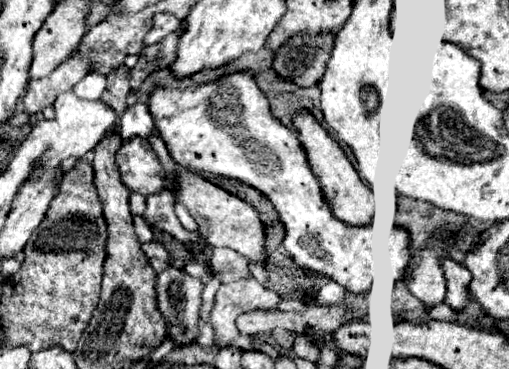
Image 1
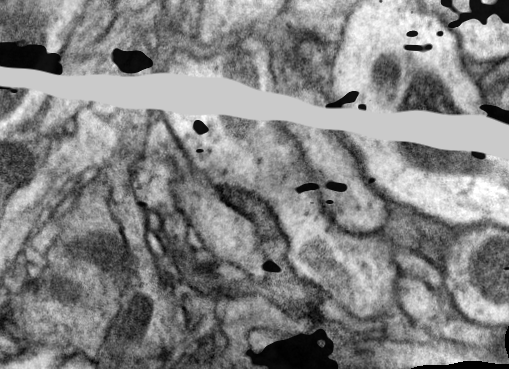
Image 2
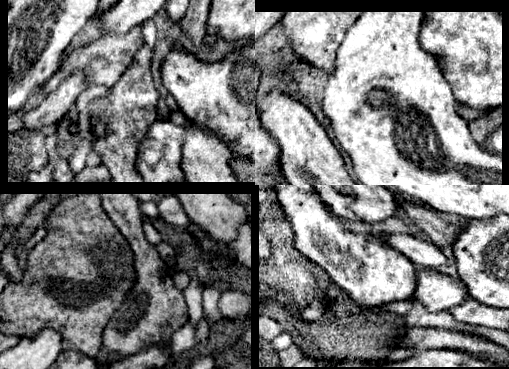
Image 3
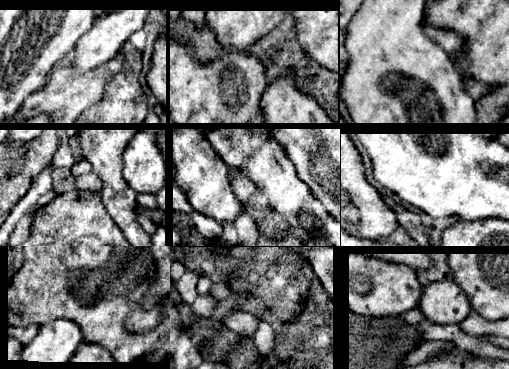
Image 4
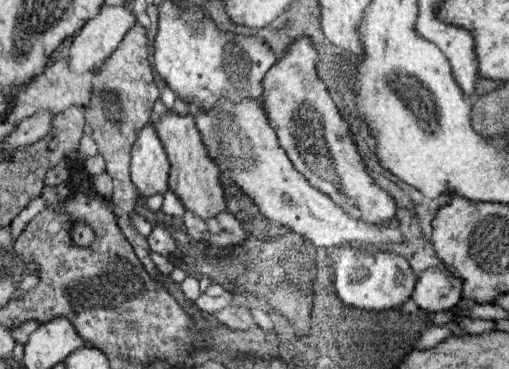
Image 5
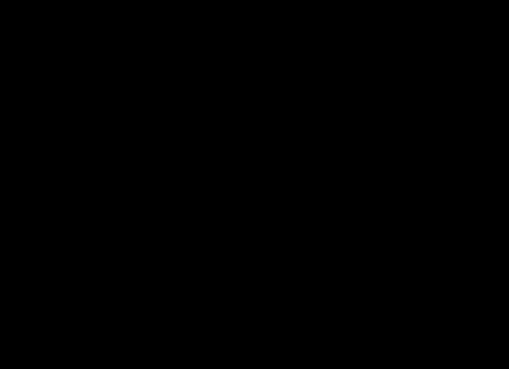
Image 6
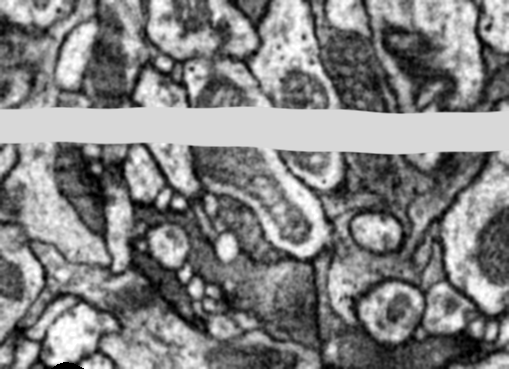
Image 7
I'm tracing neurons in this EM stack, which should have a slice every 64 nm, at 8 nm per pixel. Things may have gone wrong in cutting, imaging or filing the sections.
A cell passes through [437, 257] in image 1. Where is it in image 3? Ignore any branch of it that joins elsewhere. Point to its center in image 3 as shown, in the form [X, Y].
[441, 293]

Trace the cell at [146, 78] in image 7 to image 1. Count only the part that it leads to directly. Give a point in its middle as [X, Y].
[229, 222]

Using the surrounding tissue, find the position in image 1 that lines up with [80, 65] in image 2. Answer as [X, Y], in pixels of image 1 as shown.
[53, 74]

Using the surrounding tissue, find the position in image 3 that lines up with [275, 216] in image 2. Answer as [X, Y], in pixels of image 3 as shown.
[275, 196]

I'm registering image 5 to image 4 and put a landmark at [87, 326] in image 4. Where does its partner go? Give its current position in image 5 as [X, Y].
[77, 329]

